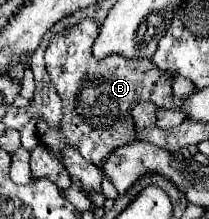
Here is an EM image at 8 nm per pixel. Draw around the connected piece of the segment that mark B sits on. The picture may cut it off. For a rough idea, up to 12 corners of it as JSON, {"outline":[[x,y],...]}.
{"outline":[[83,20],[45,62],[63,100],[43,146],[91,164],[133,142],[137,102],[175,108],[171,74],[145,58],[91,54]]}

